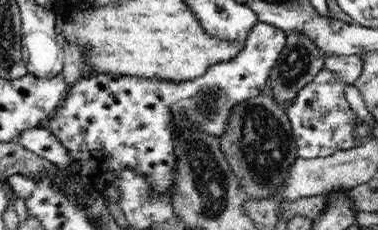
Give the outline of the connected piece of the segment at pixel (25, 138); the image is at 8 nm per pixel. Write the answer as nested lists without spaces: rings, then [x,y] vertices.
[[[42,125],[23,130],[19,138],[21,138],[19,142],[27,150],[33,151],[50,163],[56,164],[58,168],[66,170],[67,166],[71,166],[69,151],[63,147],[63,143],[49,131],[47,126]]]

